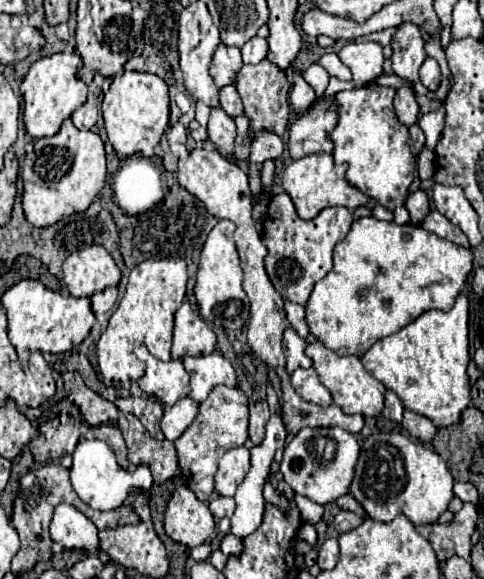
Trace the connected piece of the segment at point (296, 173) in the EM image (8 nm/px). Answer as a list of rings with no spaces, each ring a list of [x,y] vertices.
[[[325,152],[311,154],[301,160],[291,162],[283,174],[283,188],[291,196],[299,218],[311,220],[327,206],[345,206],[349,210],[355,210],[357,206],[365,206],[371,198],[367,194],[363,194],[361,190],[357,190],[355,186],[351,186],[345,178],[345,172],[347,172],[347,164],[337,166],[333,162],[333,156],[325,154]]]

